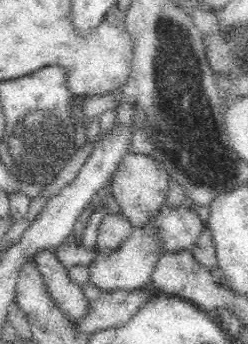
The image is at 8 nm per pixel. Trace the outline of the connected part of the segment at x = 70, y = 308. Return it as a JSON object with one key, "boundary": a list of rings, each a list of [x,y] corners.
{"boundary":[[[45,249],[45,251],[39,251],[39,253],[31,255],[29,260],[37,262],[54,303],[62,309],[63,314],[69,318],[73,325],[79,324],[87,316],[91,302],[85,297],[83,287],[69,278],[69,270],[57,259],[56,252]]]}

